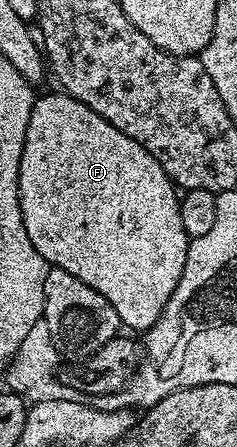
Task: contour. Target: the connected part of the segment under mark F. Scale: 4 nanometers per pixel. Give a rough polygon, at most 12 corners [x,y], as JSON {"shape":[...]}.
{"shape":[[63,90],[17,197],[46,265],[144,334],[187,262],[178,189]]}

